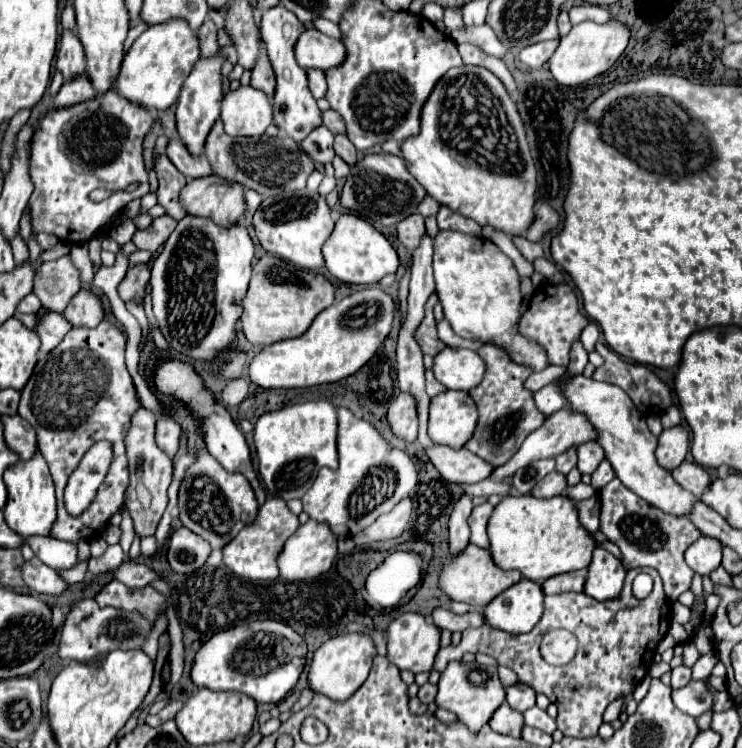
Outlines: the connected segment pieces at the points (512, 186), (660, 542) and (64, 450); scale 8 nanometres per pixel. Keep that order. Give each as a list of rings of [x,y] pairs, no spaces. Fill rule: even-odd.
[[[485,66],[451,68],[425,100],[419,116],[419,134],[401,144],[401,158],[409,174],[441,204],[453,212],[473,218],[479,224],[491,224],[509,236],[521,234],[533,220],[537,190],[537,172],[529,152],[525,124],[503,82]]]
[[[617,478],[609,482],[601,492],[601,532],[621,548],[623,566],[627,570],[639,566],[651,566],[661,574],[665,594],[675,602],[685,590],[691,588],[693,570],[685,564],[685,550],[703,534],[691,520],[677,516],[665,516],[665,512],[645,504],[635,492],[625,488]]]
[[[107,320],[95,328],[71,328],[61,344],[37,362],[29,382],[21,390],[19,416],[33,424],[37,444],[55,482],[57,520],[51,528],[55,538],[71,544],[99,538],[99,534],[109,526],[109,518],[121,510],[123,494],[129,486],[125,436],[131,426],[131,416],[139,408],[137,390],[125,366],[125,336]],[[99,440],[109,440],[113,444],[111,472],[105,476],[105,482],[89,510],[79,518],[71,518],[63,506],[67,478],[89,446]]]

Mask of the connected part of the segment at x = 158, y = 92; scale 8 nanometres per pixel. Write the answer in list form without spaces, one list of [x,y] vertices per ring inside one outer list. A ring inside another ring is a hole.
[[[185,20],[149,26],[125,52],[121,70],[113,82],[113,90],[117,90],[117,94],[121,94],[131,104],[139,104],[147,110],[167,110],[177,100],[179,90],[197,60],[197,34],[185,24]]]

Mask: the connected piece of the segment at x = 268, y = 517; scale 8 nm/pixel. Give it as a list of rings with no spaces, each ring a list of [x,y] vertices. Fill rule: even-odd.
[[[271,498],[263,506],[259,506],[257,518],[247,524],[225,548],[223,548],[223,562],[229,570],[233,570],[237,576],[243,576],[247,580],[275,580],[279,576],[275,558],[281,552],[285,540],[295,532],[299,526],[299,520],[295,514],[289,512],[285,500]]]

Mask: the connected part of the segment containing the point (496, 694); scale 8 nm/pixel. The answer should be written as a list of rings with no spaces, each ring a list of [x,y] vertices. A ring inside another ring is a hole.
[[[463,660],[449,662],[449,666],[445,668],[445,672],[439,678],[437,688],[439,688],[439,692],[437,692],[435,704],[443,710],[453,712],[457,716],[457,720],[463,722],[471,732],[479,732],[491,720],[495,710],[505,702],[505,688],[499,682],[497,668],[495,666],[479,666],[477,662],[475,664],[467,664]],[[471,672],[485,672],[483,682],[481,684],[469,684]]]

